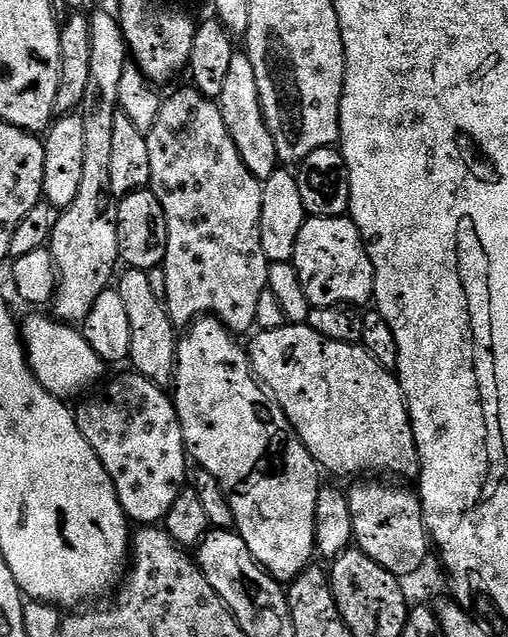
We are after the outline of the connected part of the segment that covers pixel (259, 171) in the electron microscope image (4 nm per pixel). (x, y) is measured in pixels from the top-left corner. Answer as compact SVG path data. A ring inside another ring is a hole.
M235 54L231 58L231 71L227 74L227 83L223 86L219 103L223 122L227 122L227 130L235 142L235 150L239 150L239 158L243 158L247 170L251 170L256 180L263 182L271 178L271 174L279 171L275 138L271 138L271 130L265 121L259 82L255 80L255 66L251 66L248 54Z

